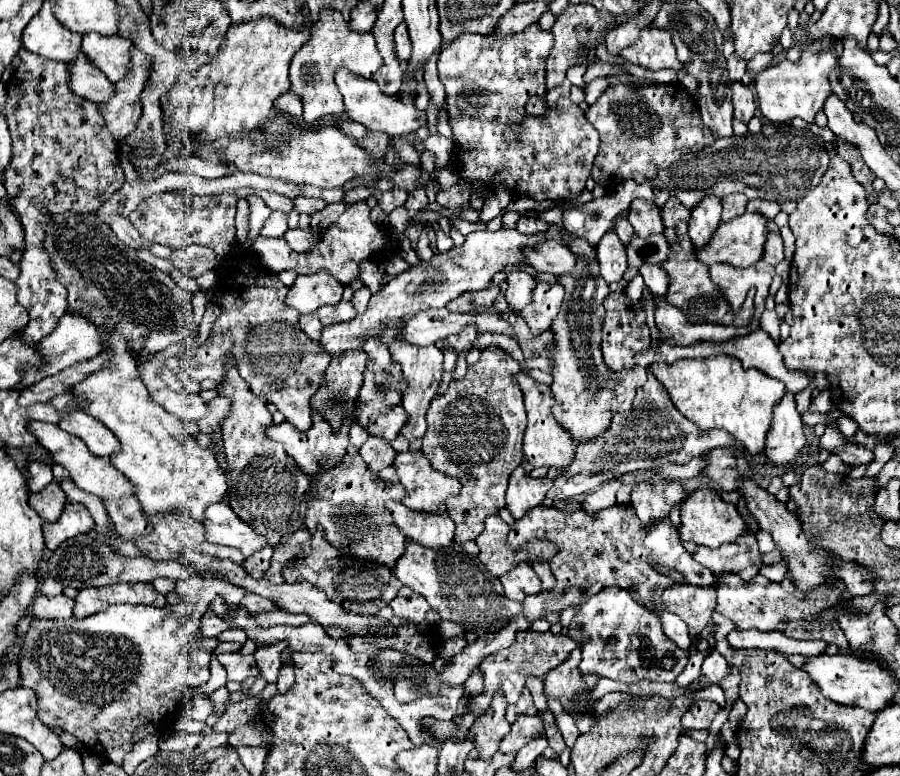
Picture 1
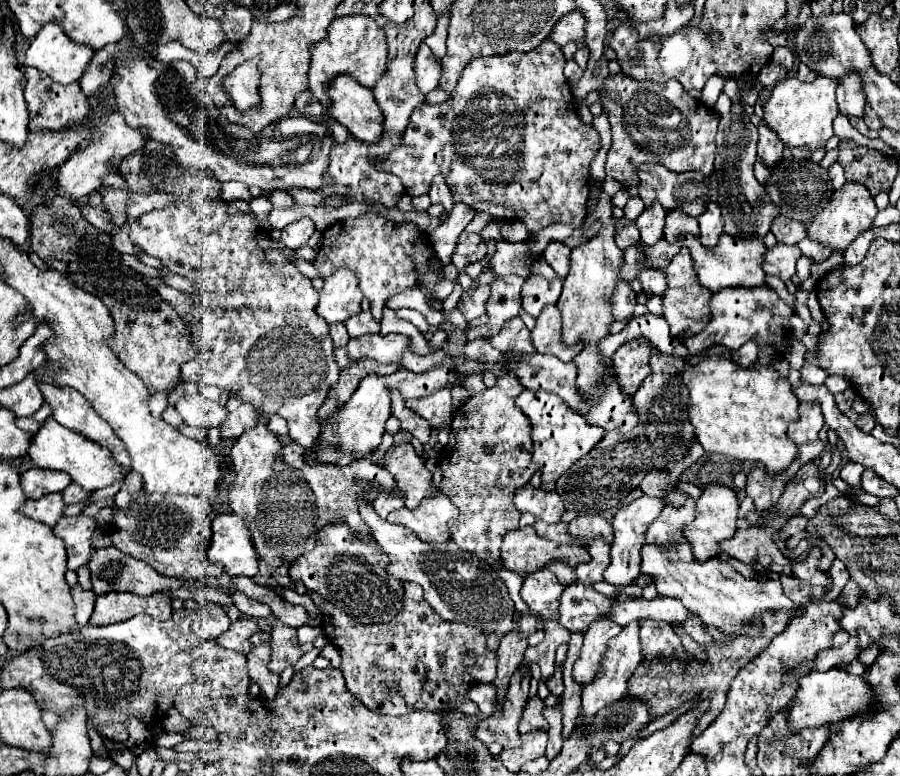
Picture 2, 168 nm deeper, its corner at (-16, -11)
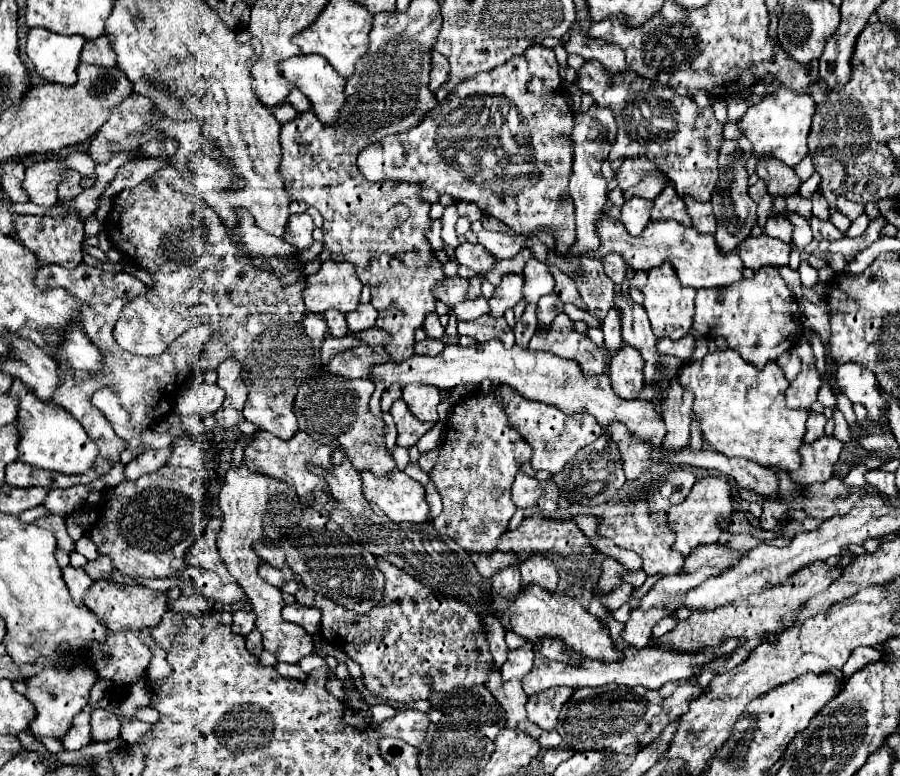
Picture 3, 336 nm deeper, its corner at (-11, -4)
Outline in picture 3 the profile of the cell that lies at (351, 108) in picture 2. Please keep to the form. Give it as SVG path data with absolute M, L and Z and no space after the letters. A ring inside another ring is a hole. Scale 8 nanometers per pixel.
M297 55L297 57L285 59L279 63L279 69L295 87L299 87L311 99L315 115L325 125L333 127L335 119L339 119L339 107L343 107L343 103L345 103L343 83L347 83L347 79L343 79L321 55Z

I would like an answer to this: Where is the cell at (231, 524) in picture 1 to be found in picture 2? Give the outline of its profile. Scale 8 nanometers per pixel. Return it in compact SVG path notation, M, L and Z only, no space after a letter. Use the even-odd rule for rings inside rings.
M218 514L214 518L214 536L206 560L220 564L230 578L256 576L256 550L252 550L248 530L244 530L244 520L238 514Z

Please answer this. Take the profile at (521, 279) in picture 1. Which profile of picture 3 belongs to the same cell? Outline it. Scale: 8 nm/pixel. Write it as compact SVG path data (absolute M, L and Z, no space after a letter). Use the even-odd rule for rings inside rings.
M529 259L525 269L523 269L523 277L525 277L525 285L523 285L523 301L529 303L537 303L543 295L553 293L553 275L549 273L547 265L541 263L539 259Z

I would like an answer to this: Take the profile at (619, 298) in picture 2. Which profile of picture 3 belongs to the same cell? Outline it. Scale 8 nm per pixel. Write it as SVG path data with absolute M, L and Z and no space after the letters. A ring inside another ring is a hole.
M611 305L607 317L603 319L603 333L605 333L605 347L607 349L619 349L623 339L621 339L621 311L619 307Z

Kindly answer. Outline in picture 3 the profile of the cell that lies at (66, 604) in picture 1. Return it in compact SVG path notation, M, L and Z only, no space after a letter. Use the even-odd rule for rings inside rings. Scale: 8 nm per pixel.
M69 565L69 567L63 569L63 579L65 579L67 587L69 587L73 603L75 605L83 605L83 595L93 585L93 581L89 579L89 575L83 569L75 569L75 567Z

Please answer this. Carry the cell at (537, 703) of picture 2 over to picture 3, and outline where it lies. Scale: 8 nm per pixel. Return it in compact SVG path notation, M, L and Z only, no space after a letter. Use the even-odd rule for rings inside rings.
M495 667L491 669L491 675L487 679L487 689L495 695L495 699L501 703L501 707L505 709L505 717L507 717L507 725L509 727L521 727L523 731L527 731L533 739L539 739L541 737L541 729L535 727L535 723L531 723L527 719L527 713L525 713L525 703L527 703L527 695L523 691L523 683L521 681L507 681L503 683L499 677L497 677L497 671Z

